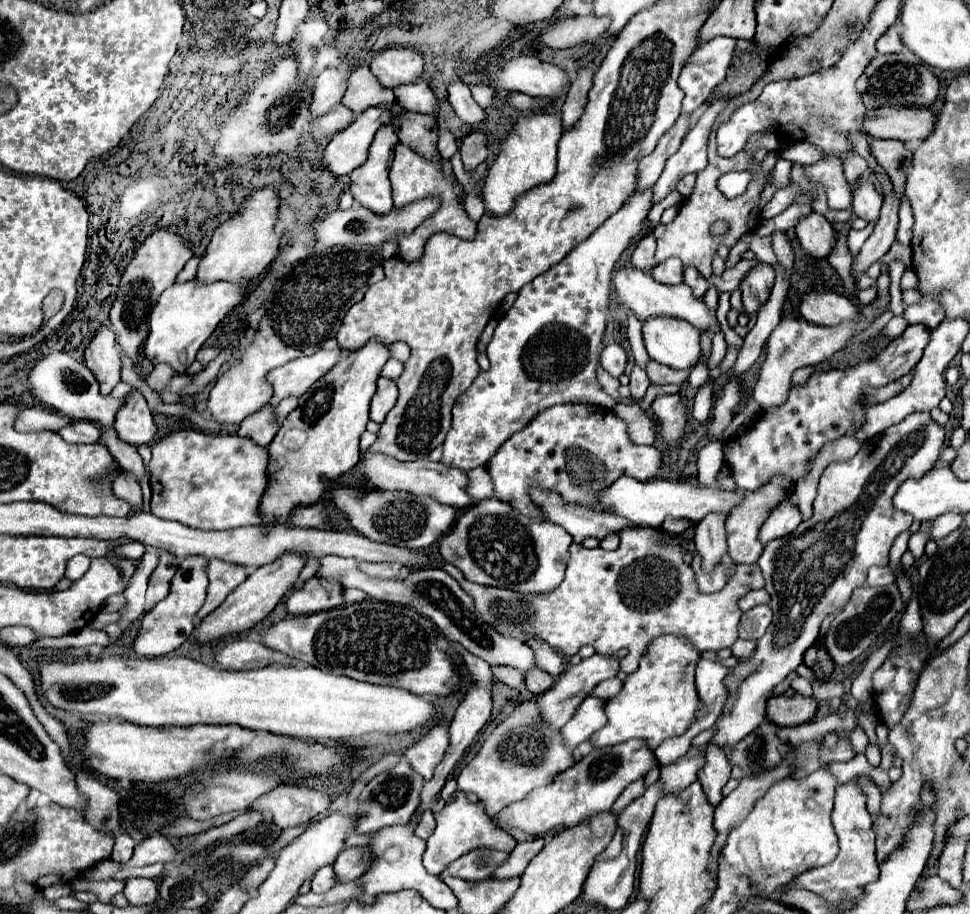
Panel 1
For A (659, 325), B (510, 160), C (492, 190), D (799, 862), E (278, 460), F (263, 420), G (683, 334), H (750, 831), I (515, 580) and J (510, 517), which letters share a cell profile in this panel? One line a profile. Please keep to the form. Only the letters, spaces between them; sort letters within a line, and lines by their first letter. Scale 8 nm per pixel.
A G
B C
D H
E
F
I J

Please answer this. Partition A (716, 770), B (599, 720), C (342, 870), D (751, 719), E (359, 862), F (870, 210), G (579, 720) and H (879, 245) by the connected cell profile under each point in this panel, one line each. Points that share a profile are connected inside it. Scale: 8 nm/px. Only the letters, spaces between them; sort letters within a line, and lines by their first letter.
A
B G
C E
D
F
H

